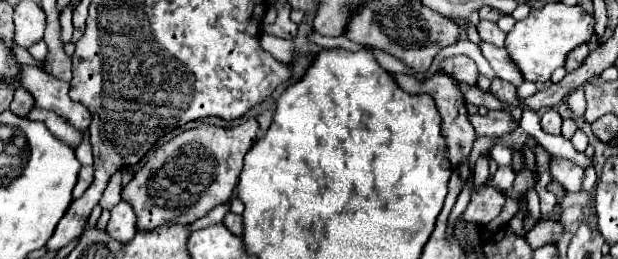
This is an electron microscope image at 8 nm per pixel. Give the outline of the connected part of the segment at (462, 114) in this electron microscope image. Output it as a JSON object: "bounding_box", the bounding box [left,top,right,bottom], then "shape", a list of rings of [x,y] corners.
{"bounding_box":[394,71,474,167],"shape":[[[438,71],[434,77],[426,79],[426,81],[416,81],[414,77],[408,77],[408,75],[394,75],[398,85],[402,89],[406,89],[408,93],[428,93],[434,97],[436,101],[436,107],[438,107],[438,113],[442,115],[442,133],[446,137],[446,145],[448,145],[448,159],[452,163],[452,167],[456,167],[464,157],[470,155],[470,149],[472,149],[472,141],[474,141],[474,127],[470,127],[470,113],[466,109],[466,99],[462,95],[462,89],[460,89],[460,83],[456,79],[450,79],[450,75],[446,75],[444,71]]]}

